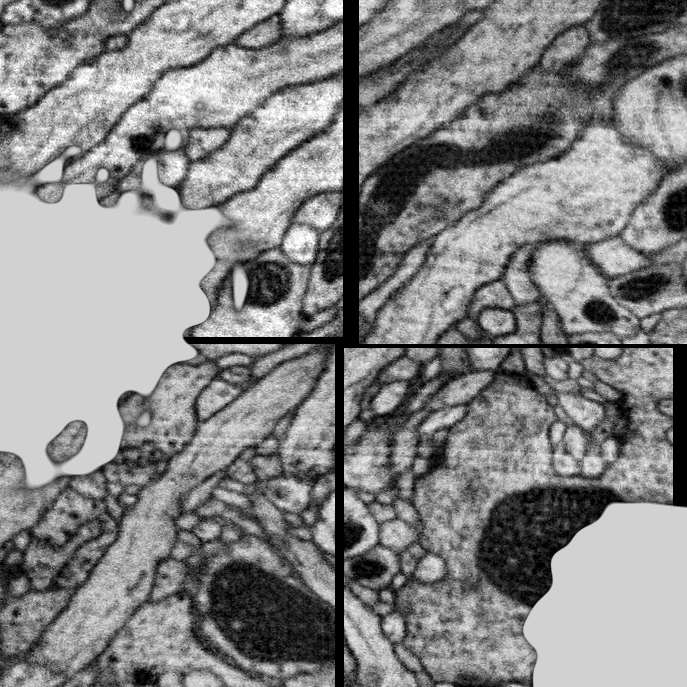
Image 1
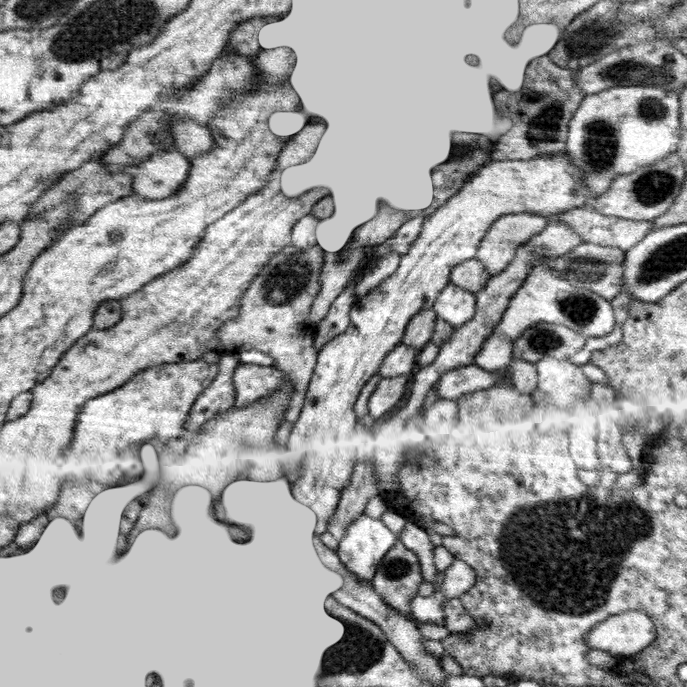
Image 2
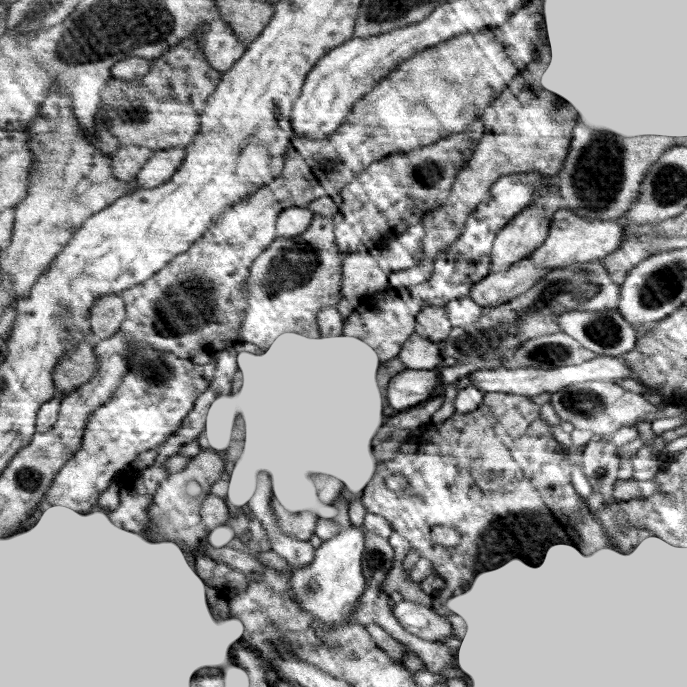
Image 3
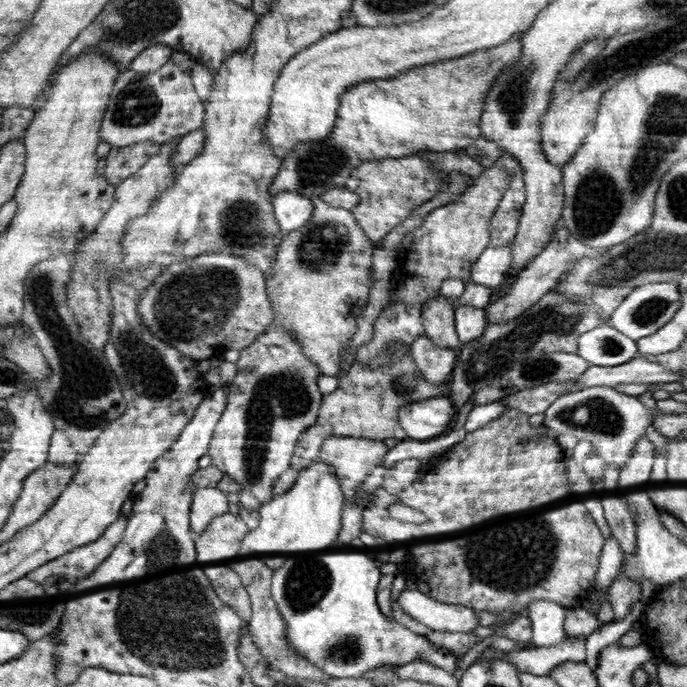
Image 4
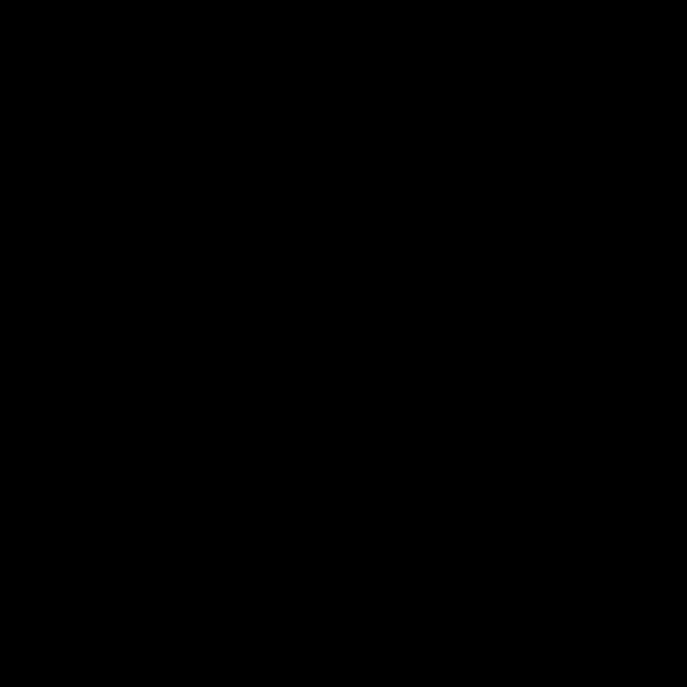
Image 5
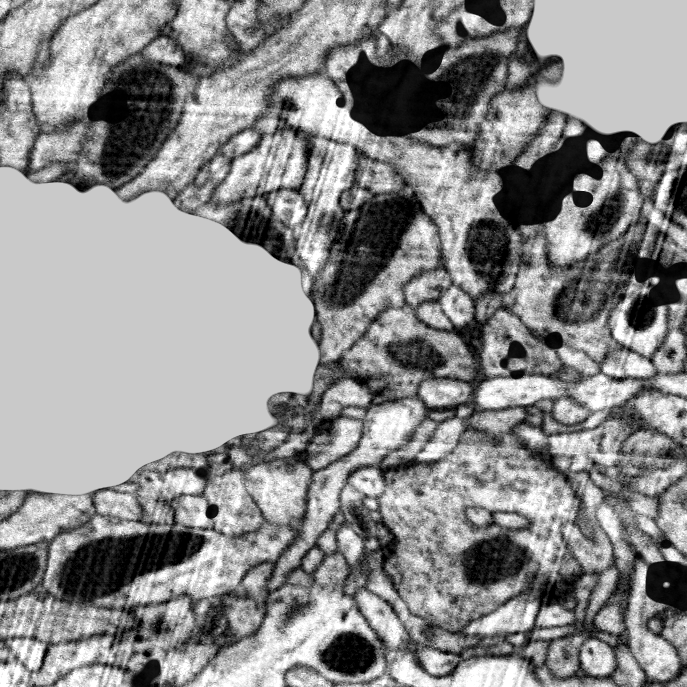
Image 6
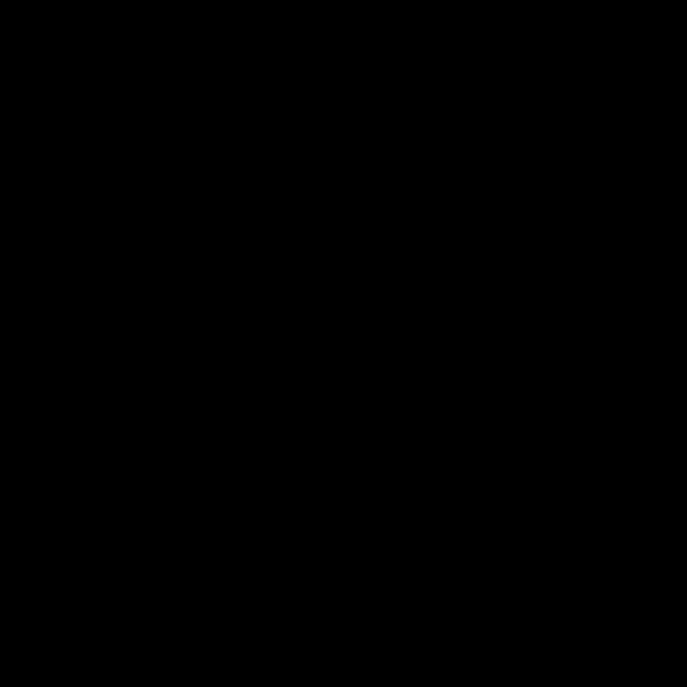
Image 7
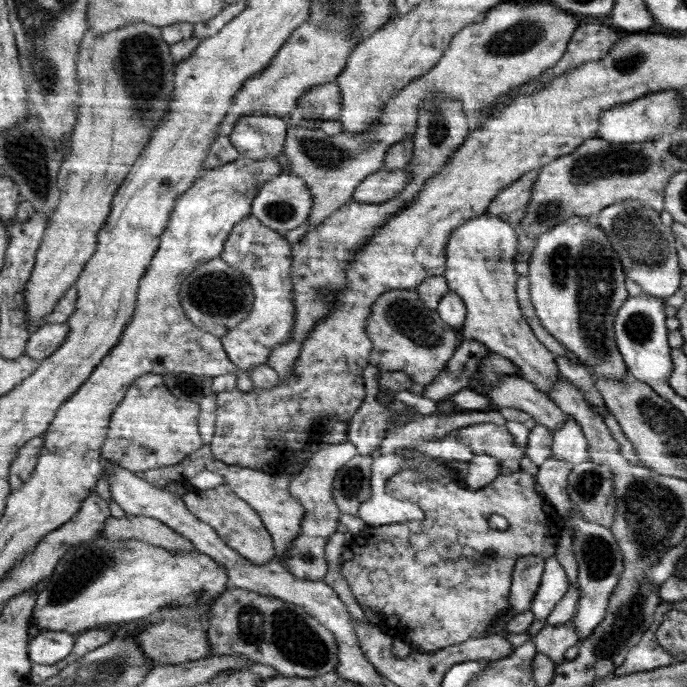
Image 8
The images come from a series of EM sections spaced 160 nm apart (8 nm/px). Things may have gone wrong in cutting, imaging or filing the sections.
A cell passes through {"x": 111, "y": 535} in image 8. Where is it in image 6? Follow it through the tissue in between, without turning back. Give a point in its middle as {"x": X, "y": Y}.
{"x": 111, "y": 503}

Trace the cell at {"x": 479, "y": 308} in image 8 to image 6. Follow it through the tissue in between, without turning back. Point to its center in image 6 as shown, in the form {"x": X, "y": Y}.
{"x": 482, "y": 250}

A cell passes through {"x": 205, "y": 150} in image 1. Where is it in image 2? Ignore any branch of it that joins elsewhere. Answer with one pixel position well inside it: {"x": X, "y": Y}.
{"x": 191, "y": 137}

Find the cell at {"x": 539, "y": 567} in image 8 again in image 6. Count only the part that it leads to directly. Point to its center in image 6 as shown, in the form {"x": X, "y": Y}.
{"x": 517, "y": 616}

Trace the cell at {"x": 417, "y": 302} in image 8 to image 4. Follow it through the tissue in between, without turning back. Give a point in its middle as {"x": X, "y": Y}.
{"x": 366, "y": 405}

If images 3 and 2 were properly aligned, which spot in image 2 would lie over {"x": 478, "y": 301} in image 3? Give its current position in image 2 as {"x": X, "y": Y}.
{"x": 468, "y": 284}

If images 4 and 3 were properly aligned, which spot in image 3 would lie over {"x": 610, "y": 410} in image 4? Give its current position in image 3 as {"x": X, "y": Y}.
{"x": 616, "y": 411}

